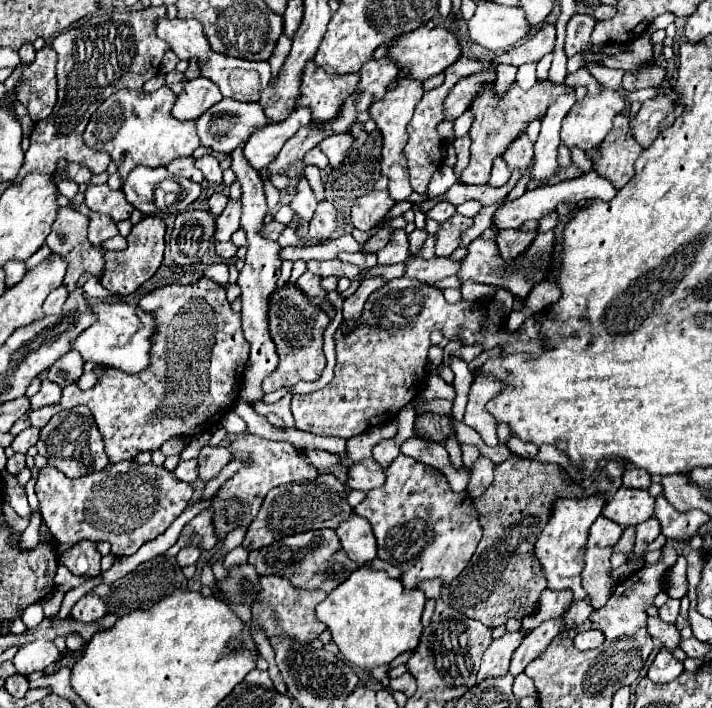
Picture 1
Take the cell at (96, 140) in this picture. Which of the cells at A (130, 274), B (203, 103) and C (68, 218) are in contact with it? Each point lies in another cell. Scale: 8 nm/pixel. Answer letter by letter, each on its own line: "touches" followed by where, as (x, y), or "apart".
A: apart
B: touches (175, 117)
C: apart

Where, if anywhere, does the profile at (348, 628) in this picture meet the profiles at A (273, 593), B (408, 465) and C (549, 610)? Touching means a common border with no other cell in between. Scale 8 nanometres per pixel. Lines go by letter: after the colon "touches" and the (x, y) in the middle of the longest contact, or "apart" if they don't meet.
A: touches (316, 614)
B: touches (405, 587)
C: apart

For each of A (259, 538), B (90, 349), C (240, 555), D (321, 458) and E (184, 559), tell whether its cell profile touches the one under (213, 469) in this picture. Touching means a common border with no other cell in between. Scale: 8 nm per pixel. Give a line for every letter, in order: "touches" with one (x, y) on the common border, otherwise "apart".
A: apart
B: apart
C: apart
D: apart
E: apart

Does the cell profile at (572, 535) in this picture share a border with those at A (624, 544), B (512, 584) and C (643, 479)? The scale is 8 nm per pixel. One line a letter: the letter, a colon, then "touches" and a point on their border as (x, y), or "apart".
A: apart
B: touches (547, 523)
C: apart

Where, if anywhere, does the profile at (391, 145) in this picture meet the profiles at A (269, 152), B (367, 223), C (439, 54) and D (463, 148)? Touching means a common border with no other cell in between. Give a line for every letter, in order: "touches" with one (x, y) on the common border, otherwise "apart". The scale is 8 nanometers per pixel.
A: apart
B: touches (390, 196)
C: touches (410, 75)
D: apart

